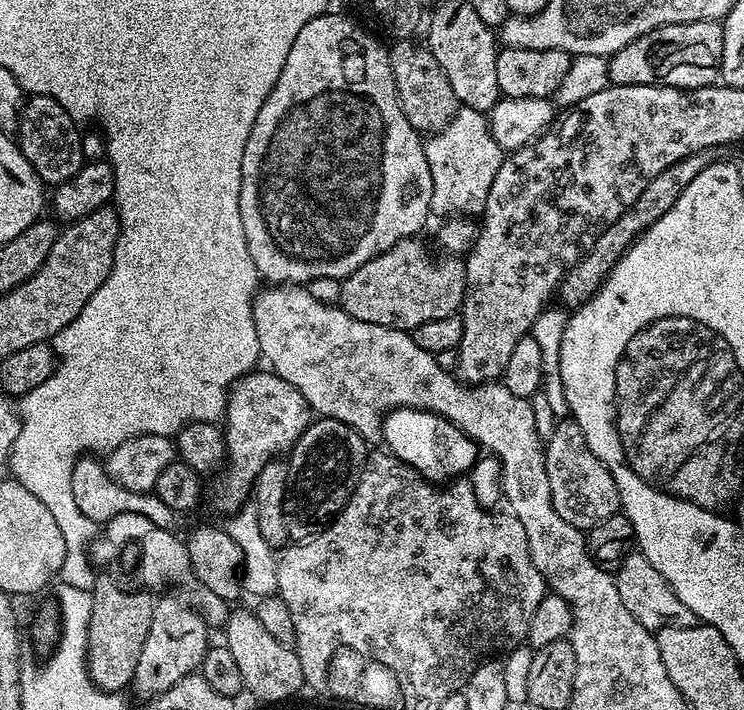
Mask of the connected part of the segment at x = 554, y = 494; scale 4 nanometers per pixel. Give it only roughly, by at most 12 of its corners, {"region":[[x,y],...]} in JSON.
{"region":[[564,418],[544,444],[558,518],[590,530],[621,511],[610,470]]}

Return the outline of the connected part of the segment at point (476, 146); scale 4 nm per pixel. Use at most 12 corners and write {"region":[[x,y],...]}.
{"region":[[464,108],[425,139],[439,218],[483,213],[504,149]]}

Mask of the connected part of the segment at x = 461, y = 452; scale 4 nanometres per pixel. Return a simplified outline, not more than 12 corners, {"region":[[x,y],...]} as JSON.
{"region":[[420,408],[385,413],[391,455],[435,484],[465,475],[476,441]]}

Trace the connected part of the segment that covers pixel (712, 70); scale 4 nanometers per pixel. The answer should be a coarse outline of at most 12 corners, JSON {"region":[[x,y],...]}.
{"region":[[723,23],[667,24],[608,60],[612,84],[717,83]]}

